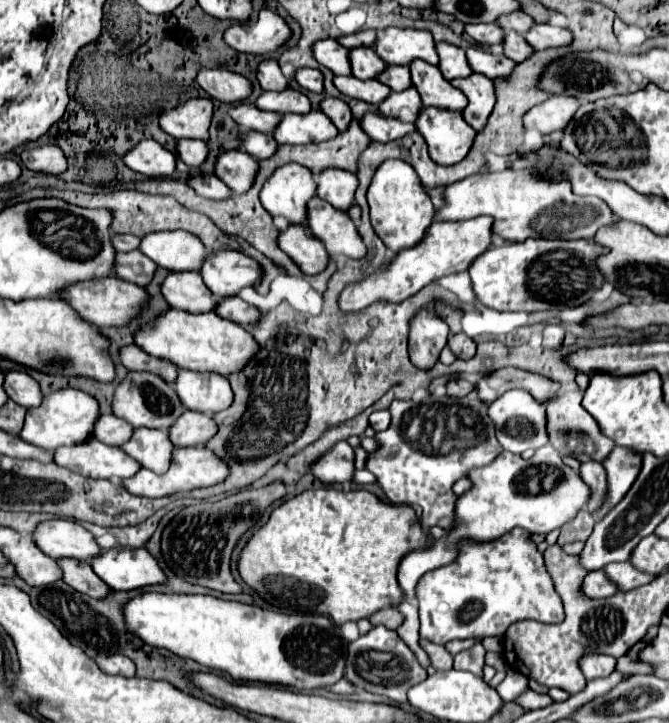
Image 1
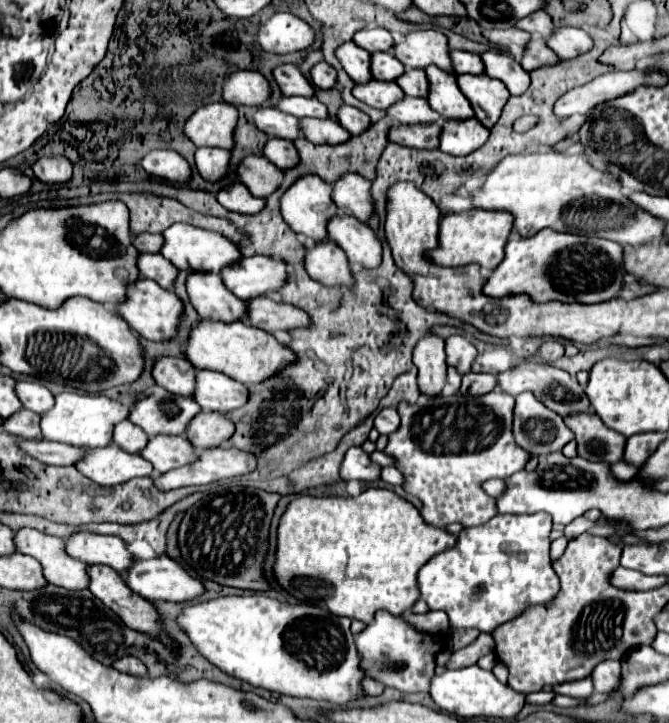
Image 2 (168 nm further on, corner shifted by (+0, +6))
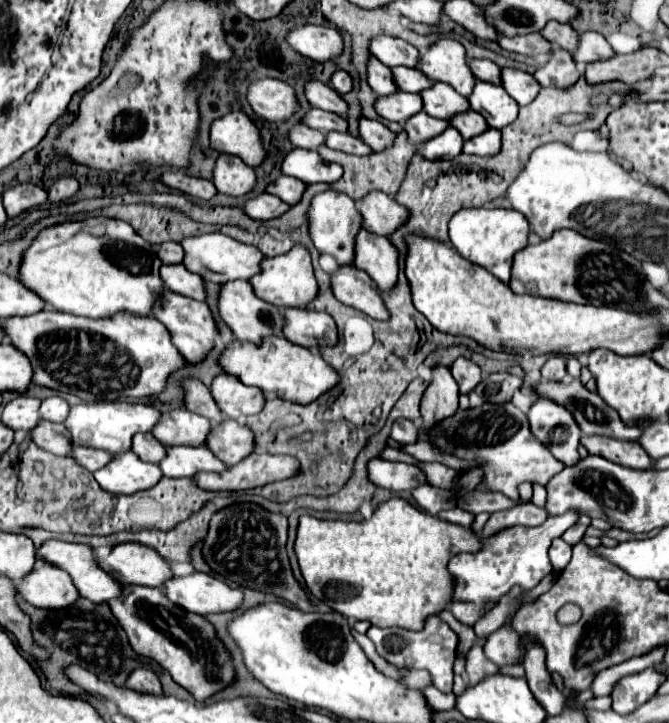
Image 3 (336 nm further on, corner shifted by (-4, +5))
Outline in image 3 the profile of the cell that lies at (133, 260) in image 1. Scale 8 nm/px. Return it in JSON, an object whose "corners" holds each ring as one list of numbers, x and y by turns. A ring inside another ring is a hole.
{"corners":[[182,264,178,266,162,266,160,268,160,276,166,284,168,290,176,292,176,294,182,294,182,296,188,296,188,298,194,298,194,300,206,300,206,288,204,288,204,280,186,270]]}

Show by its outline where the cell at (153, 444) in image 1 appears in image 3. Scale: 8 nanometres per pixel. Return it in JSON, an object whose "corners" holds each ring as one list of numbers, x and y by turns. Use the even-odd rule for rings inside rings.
{"corners":[[174,446,166,450,168,450,166,458,160,462,164,476,192,478,198,472,224,472,228,468,206,446,198,446,198,448]]}

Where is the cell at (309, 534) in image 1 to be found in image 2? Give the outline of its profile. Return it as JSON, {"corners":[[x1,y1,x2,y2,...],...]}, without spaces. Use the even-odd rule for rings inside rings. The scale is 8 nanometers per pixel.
{"corners":[[366,489,358,497,300,495,298,499,290,501,280,517,272,575,276,583,300,603,314,603,318,607,330,609,338,617,370,623,378,609,386,609,392,615,410,611,410,607,420,597,416,587,418,569,432,555,452,547,454,543,456,535,424,523,420,511,410,501,388,489]]}

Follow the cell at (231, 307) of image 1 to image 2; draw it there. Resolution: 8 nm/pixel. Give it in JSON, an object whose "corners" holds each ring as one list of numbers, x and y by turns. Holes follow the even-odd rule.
{"corners":[[260,295,246,303,246,319,252,327,262,331,290,331,310,323,308,315,302,309,274,301,268,295]]}

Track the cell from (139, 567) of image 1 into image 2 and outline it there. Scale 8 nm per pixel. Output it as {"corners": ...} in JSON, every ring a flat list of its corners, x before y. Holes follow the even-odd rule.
{"corners":[[158,555,154,559,134,559,130,571,124,575,126,585,146,597,162,601,190,601,198,597,204,587,198,579,192,579,176,561,168,555]]}

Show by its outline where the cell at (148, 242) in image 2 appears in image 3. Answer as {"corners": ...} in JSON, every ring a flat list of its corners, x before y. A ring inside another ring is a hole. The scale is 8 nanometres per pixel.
{"corners":[[166,242,156,246,158,256,164,264,182,264,184,260,184,248,178,242]]}

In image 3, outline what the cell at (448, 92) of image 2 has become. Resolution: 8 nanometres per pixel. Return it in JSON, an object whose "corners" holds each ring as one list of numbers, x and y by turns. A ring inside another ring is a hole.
{"corners":[[470,110,466,114,460,114,460,116,454,116,450,126,454,126,462,134,464,140,470,140,470,138,486,132,486,128,490,128,486,124,486,120,478,112,474,112,474,110]]}

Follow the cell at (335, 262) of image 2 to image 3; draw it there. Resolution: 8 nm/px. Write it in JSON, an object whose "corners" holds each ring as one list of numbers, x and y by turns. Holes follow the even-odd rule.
{"corners":[[342,266,336,274,332,274,332,292,342,304,360,310,374,320,390,318,378,288,374,288,370,276,356,266]]}

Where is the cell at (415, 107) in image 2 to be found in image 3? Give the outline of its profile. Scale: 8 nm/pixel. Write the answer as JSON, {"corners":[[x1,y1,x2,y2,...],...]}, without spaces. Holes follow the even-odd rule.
{"corners":[[418,112,416,116,412,116,412,118,406,122,404,130,406,130,410,142,416,144,416,146,420,146,420,144,424,144,424,140,430,140,430,136,438,136,438,134,444,132,448,126,450,126,450,124,446,124,444,120,432,118,432,116,428,116,426,112]]}

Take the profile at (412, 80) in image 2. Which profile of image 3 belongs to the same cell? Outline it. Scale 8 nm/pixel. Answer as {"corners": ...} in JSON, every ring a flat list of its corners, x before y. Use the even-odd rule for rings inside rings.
{"corners":[[434,82,434,88,428,88,426,92,420,94,424,100,424,110,440,120,450,122,456,114,468,112,468,100,464,96,460,96,458,92,454,92,454,88,450,88,448,84,442,82]]}

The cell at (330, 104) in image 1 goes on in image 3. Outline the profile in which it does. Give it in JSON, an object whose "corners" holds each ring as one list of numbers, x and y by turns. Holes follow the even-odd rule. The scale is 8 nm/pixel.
{"corners":[[362,118,360,120,360,138,374,150,374,152,384,152,390,142,394,142,394,132,388,130,382,122]]}

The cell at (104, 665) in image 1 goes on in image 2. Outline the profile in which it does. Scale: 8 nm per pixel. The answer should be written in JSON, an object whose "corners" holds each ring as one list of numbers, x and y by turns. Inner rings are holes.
{"corners":[[126,655,126,657,122,657,122,659,116,659,114,663,112,663,112,667,114,669,118,669,118,671,122,671,122,673,130,673,130,675,146,675,146,667,144,667,144,663,138,659,138,657,132,657,132,655]]}

